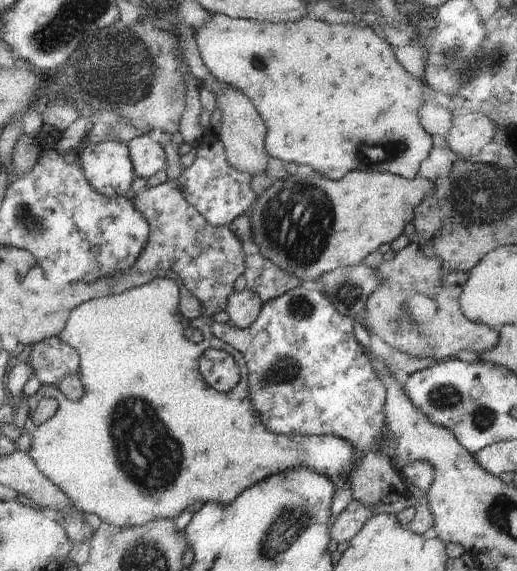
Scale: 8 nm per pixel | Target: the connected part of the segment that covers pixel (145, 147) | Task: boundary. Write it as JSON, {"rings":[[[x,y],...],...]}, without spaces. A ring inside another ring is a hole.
{"rings":[[[142,134],[129,143],[130,152],[133,156],[134,166],[138,177],[152,179],[164,167],[169,167],[169,157],[164,146],[151,135]]]}

